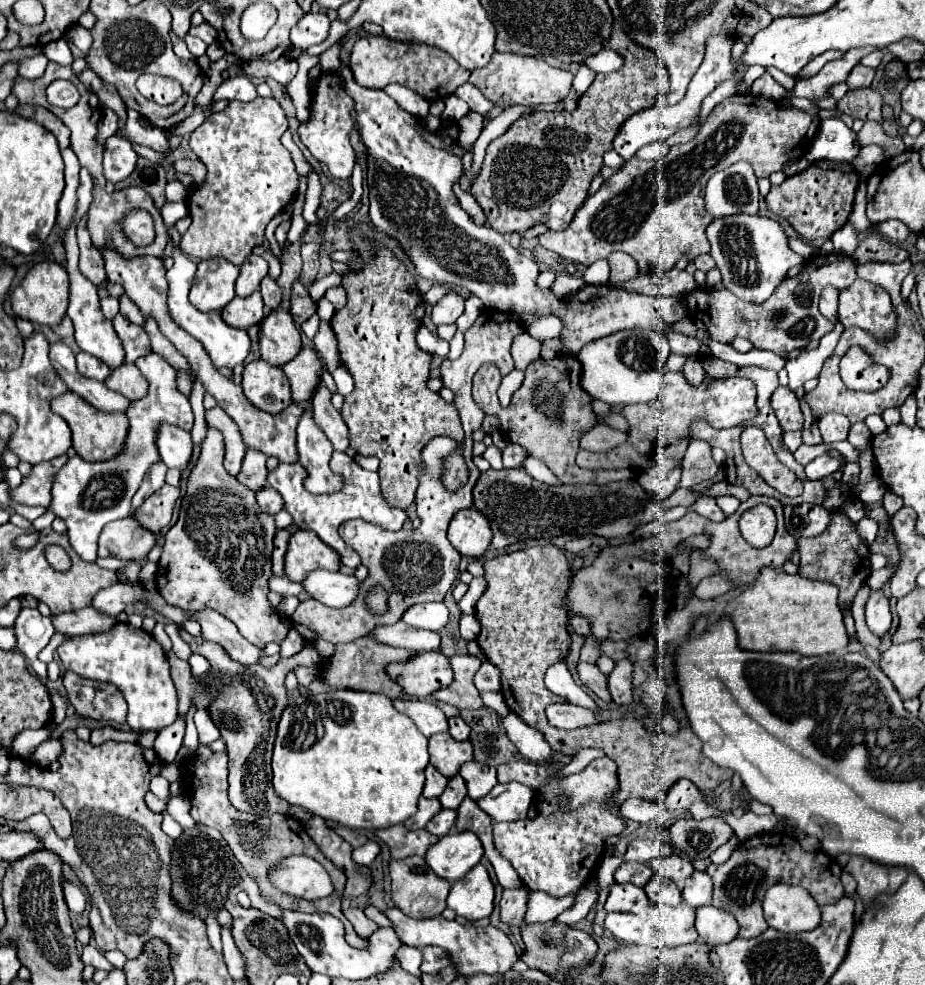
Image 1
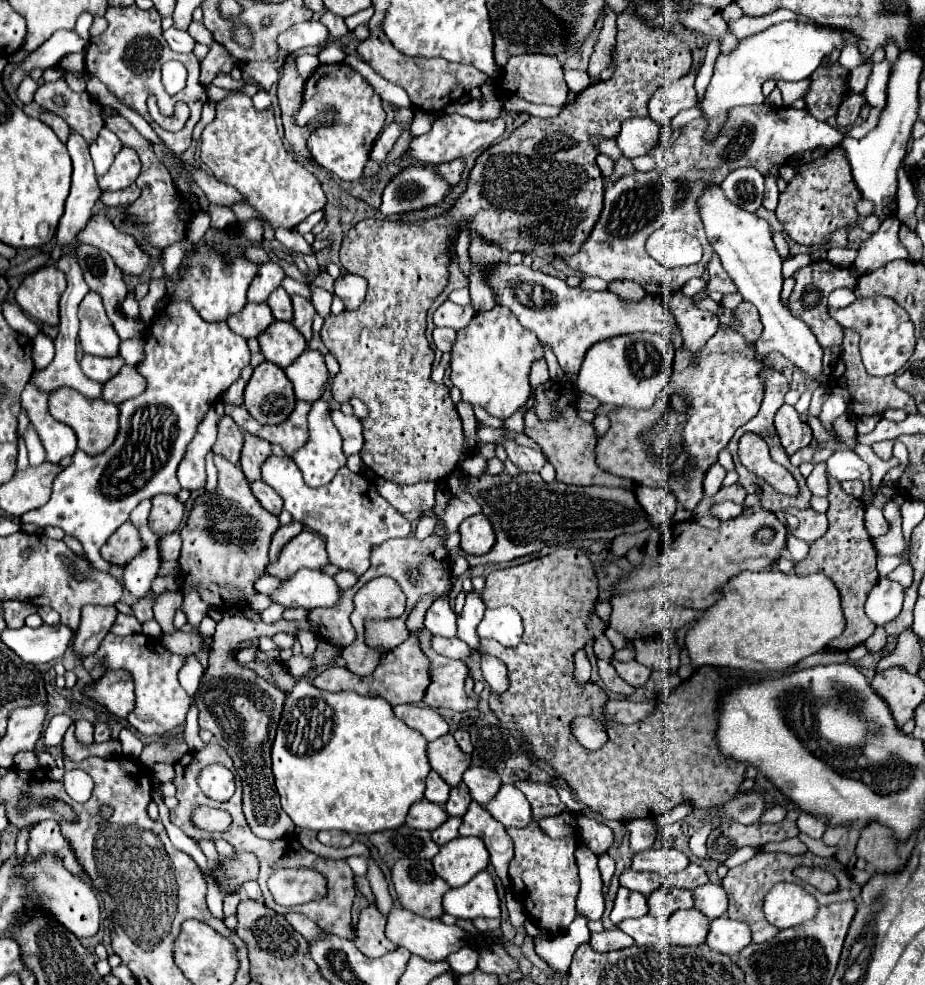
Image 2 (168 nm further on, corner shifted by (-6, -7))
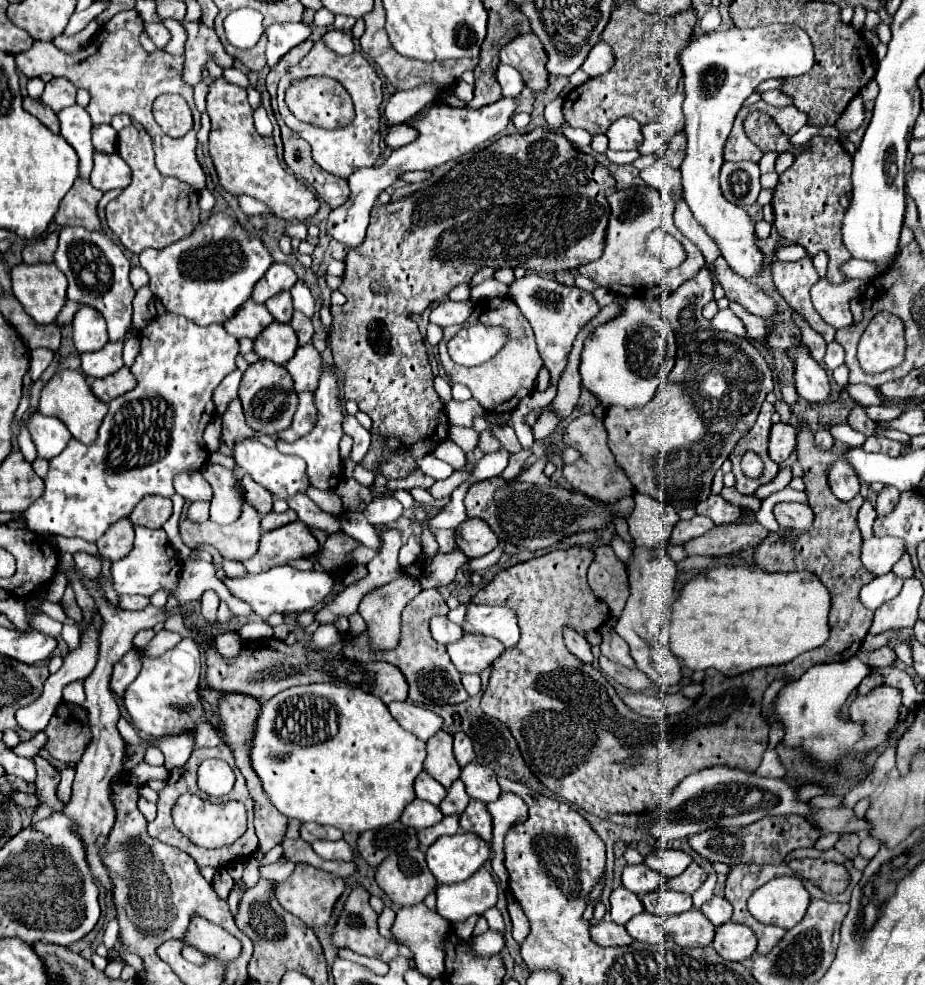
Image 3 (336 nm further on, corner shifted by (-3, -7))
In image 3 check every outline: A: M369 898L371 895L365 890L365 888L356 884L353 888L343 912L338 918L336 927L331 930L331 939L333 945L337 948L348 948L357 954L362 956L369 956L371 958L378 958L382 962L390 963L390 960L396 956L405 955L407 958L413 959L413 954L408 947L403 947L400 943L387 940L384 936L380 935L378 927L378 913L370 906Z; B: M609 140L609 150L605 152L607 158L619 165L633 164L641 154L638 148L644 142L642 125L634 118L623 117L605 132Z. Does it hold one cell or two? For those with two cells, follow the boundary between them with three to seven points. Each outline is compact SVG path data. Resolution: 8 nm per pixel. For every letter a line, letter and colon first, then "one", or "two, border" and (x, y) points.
A: one
B: two, border (609, 149), (623, 150), (637, 151)

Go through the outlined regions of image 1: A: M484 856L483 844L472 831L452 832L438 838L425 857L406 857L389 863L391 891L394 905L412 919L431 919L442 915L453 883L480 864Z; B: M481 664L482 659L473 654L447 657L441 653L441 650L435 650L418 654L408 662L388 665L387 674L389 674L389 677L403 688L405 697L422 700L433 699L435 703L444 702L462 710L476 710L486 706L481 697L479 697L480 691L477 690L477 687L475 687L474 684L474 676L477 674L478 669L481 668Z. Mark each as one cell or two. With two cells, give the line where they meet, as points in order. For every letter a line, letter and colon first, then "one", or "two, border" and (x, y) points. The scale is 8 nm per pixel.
A: two, border (424, 858), (426, 864), (436, 874), (451, 884)
B: two, border (448, 657), (448, 663), (453, 674), (452, 680), (448, 685), (439, 688), (431, 698)

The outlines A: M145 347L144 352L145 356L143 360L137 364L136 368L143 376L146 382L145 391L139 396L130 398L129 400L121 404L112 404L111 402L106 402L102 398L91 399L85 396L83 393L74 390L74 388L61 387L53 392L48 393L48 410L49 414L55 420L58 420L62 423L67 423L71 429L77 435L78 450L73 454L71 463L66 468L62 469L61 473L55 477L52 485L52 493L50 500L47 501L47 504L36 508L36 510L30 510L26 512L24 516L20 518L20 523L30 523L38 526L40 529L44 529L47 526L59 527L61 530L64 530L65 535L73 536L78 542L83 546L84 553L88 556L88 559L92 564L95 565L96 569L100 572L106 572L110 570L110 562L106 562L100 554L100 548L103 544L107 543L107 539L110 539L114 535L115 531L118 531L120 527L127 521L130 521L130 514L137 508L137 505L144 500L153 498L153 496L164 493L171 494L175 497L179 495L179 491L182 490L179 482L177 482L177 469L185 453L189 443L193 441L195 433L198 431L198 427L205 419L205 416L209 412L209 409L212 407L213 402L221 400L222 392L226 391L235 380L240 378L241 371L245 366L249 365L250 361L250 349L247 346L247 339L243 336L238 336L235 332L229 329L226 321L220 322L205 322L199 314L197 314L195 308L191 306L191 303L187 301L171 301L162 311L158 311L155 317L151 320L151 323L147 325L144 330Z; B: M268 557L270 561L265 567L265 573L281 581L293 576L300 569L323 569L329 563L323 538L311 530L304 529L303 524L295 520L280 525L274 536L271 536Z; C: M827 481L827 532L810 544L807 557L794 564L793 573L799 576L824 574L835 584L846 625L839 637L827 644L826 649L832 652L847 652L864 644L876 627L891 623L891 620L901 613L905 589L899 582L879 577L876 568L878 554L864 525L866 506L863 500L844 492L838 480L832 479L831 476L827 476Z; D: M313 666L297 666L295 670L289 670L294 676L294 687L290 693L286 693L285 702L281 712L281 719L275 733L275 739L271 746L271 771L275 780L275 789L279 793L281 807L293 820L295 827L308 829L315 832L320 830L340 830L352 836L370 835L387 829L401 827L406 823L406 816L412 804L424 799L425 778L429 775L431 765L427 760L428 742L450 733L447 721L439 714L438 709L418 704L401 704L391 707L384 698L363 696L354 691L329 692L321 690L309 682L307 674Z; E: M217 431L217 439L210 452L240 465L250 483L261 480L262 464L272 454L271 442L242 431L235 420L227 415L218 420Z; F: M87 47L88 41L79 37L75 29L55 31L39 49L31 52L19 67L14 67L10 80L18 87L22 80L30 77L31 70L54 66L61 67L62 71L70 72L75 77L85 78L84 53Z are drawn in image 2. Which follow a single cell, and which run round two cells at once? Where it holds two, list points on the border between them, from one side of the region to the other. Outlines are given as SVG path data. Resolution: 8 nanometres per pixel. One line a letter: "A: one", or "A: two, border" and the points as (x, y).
A: two, border (118, 405), (118, 427), (114, 440), (98, 454), (91, 455), (80, 448), (78, 449)
B: two, border (304, 529), (297, 533), (278, 552), (275, 561), (270, 561)
C: two, border (879, 577), (868, 592), (863, 604), (864, 613), (876, 626)
D: two, border (393, 707), (392, 711), (401, 720), (416, 729), (428, 741)
E: two, border (244, 431), (242, 446), (237, 459), (238, 463)
F: two, border (83, 54), (81, 52), (68, 53), (58, 62), (58, 65)

